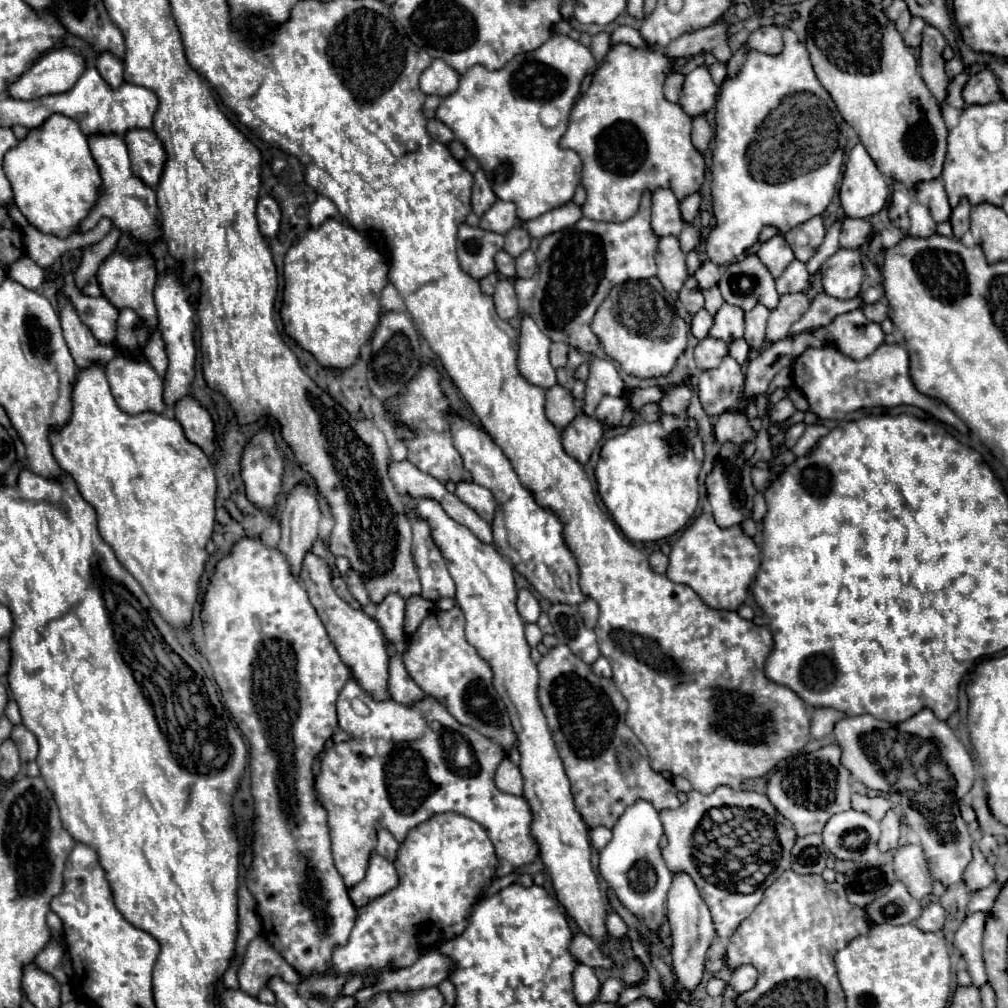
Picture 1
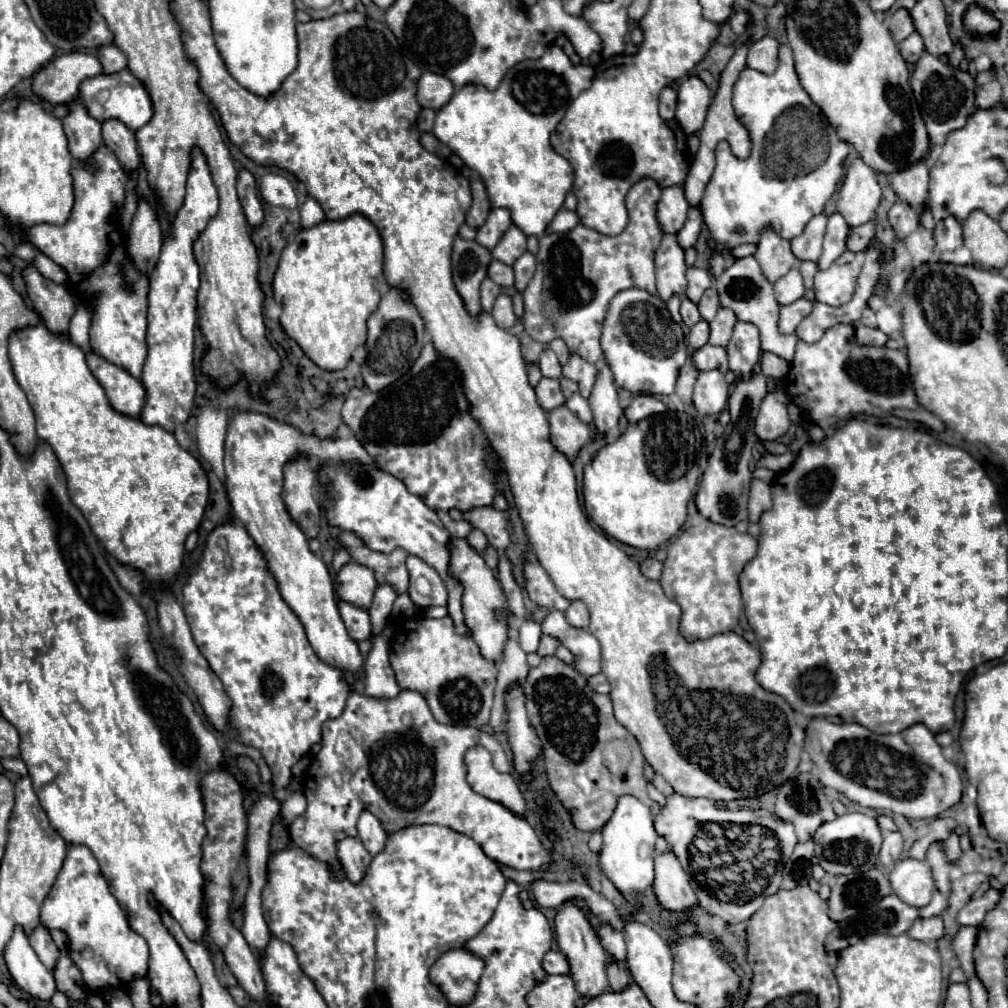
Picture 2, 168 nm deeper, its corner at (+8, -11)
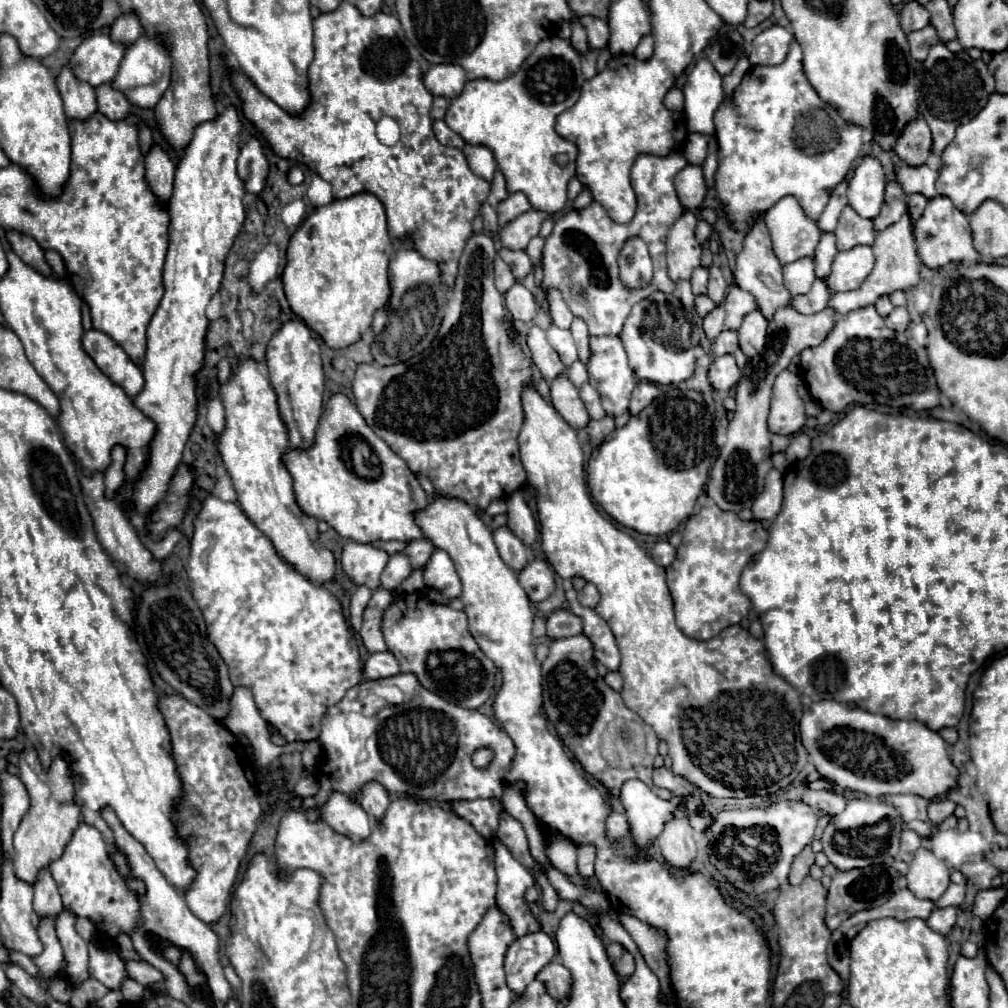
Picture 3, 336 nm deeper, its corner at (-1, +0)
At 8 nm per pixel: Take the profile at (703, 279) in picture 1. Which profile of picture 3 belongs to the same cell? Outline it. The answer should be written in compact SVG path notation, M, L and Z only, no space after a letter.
M696 268L696 272L692 272L692 278L690 278L690 284L692 284L692 292L694 296L698 294L706 294L706 284L708 284L708 270L706 268Z

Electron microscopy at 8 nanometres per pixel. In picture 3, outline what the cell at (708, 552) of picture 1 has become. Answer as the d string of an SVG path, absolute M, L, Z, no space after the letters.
M716 504L704 506L698 514L688 518L678 556L666 568L676 626L688 638L710 640L748 616L750 600L740 592L738 580L752 556L766 548L766 540L768 532L758 520L744 522L734 512L724 512Z

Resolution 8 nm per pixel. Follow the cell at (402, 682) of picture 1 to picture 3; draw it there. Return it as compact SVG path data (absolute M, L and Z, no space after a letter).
M376 652L370 654L370 658L364 664L364 678L366 680L378 680L388 678L400 672L400 666L396 664L396 658L390 652Z

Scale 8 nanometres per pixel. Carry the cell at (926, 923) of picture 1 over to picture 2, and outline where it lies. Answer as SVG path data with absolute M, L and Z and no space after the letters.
M931 917L931 919L917 919L913 927L909 929L909 937L931 943L943 937L943 919L941 917Z

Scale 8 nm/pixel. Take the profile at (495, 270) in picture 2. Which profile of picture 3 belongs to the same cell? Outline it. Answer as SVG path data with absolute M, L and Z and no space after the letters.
M502 248L498 254L512 268L512 274L516 276L516 280L526 278L532 272L532 268L534 268L530 256L524 250L508 250L508 248Z

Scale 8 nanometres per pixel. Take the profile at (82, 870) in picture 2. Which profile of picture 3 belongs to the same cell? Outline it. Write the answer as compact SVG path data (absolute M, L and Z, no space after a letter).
M80 822L62 856L50 862L48 868L58 884L64 908L72 908L76 916L90 918L100 934L108 934L108 930L112 936L118 932L132 932L132 920L136 920L136 900L132 900L132 892L120 884L120 876L116 876L112 860L108 860L108 844L94 826Z

